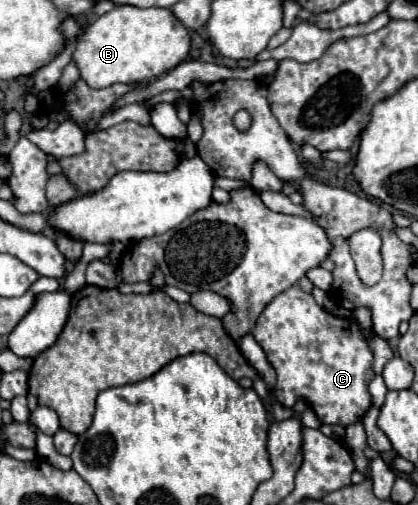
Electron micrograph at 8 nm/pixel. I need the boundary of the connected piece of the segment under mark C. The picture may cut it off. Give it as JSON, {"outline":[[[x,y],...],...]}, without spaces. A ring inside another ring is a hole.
{"outline":[[[290,287],[266,305],[252,335],[278,375],[274,393],[284,407],[292,407],[298,397],[306,397],[322,423],[342,427],[362,419],[370,409],[368,383],[374,379],[372,351],[354,319],[334,317],[310,293]]]}

